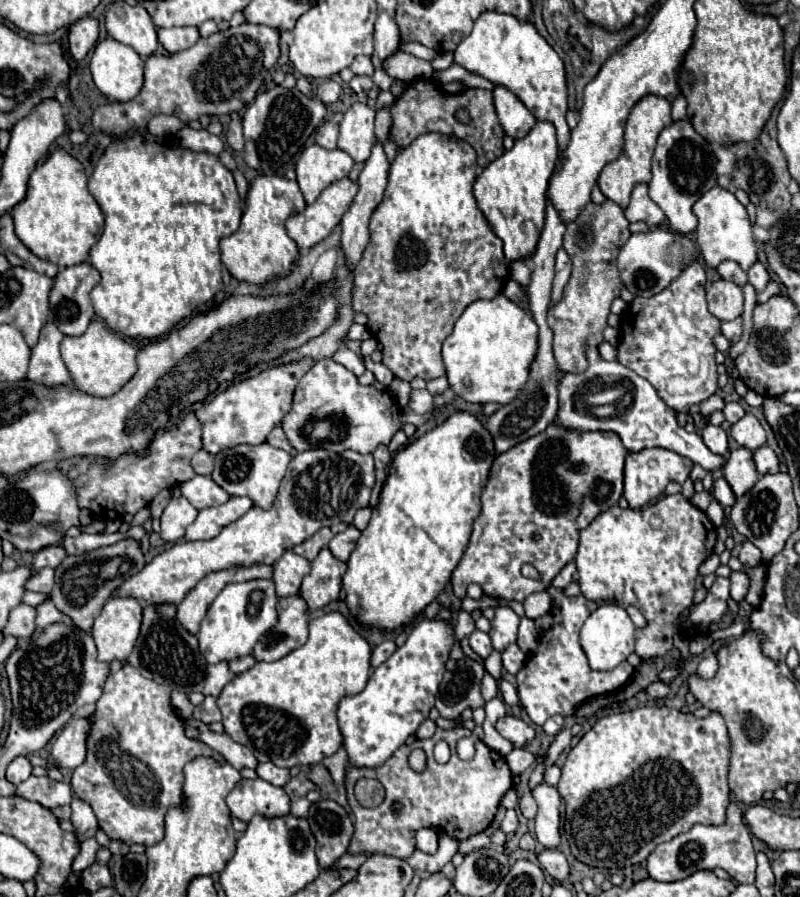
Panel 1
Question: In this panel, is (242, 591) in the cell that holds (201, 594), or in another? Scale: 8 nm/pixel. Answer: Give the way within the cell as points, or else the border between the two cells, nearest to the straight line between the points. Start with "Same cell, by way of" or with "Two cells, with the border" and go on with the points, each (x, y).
Two cells, with the border (196, 635), (199, 631), (201, 620), (205, 617), (209, 606), (227, 584), (254, 579), (272, 579)

